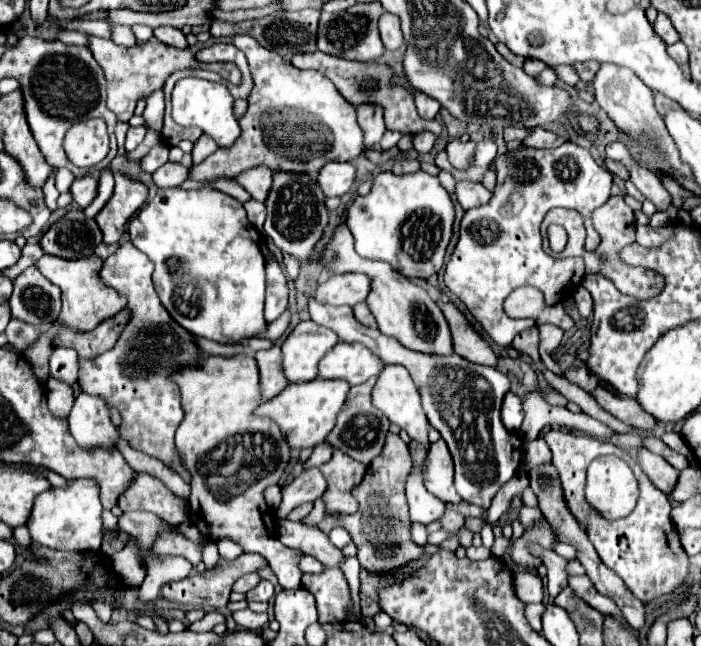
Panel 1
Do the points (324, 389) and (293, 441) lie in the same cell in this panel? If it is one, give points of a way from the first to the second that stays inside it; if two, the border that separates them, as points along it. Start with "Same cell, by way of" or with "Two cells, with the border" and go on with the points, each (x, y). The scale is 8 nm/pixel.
Same cell, by way of (303, 424)

